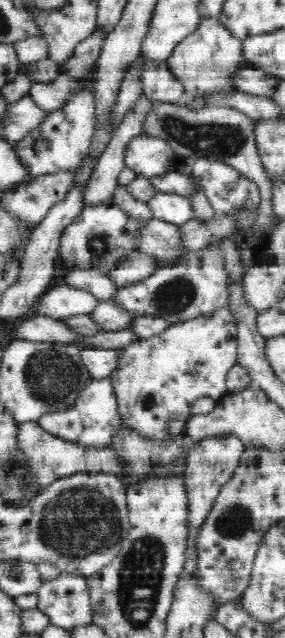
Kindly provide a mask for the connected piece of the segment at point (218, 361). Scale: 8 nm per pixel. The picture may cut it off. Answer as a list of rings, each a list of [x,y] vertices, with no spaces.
[[[228,304],[216,309],[212,314],[194,320],[173,324],[160,336],[143,339],[122,351],[122,364],[114,376],[110,376],[124,427],[136,433],[136,437],[152,447],[168,447],[181,439],[186,439],[188,420],[194,416],[192,408],[204,398],[218,402],[227,396],[226,380],[232,368],[239,364],[236,348],[238,338],[236,309]]]

